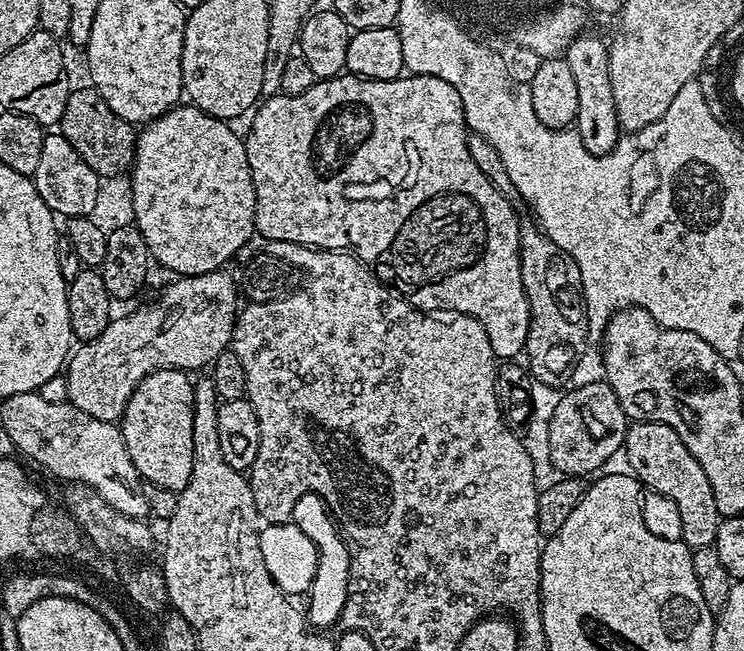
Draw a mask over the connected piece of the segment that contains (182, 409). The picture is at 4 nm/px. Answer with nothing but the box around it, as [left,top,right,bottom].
[118,368,194,493]

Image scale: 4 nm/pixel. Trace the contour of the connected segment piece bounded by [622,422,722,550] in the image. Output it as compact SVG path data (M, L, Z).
M633 423L624 439L622 456L628 459L627 467L631 475L645 489L653 488L658 495L665 496L676 507L676 516L680 519L679 539L693 550L715 545L722 517L718 506L714 506L714 490L710 486L710 478L706 478L706 470L698 466L694 454L686 450L682 438L678 438L678 434L670 430L670 426Z

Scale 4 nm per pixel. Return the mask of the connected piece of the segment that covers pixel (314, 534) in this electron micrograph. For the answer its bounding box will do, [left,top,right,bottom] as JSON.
[291,492,351,630]

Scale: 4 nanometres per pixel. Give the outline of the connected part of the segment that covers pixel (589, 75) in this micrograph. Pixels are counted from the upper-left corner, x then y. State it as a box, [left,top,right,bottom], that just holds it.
[562,34,622,156]

